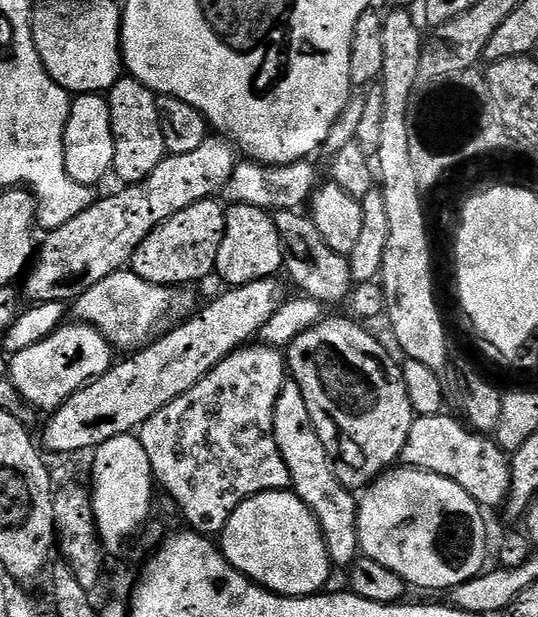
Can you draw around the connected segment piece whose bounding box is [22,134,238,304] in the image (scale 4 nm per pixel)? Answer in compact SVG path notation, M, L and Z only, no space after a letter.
M212 134L202 146L190 150L186 154L174 154L165 156L162 162L158 162L158 170L150 174L142 182L121 187L121 192L113 196L104 196L97 199L78 218L70 218L66 226L58 226L47 233L44 241L38 244L38 251L31 261L26 272L26 279L22 292L29 301L41 304L42 302L74 302L90 286L98 286L102 278L110 278L110 274L125 271L132 263L132 255L142 246L142 242L162 222L174 218L178 210L186 210L186 206L194 206L194 202L211 200L217 194L223 193L226 182L230 180L230 174L234 174L234 166L238 162L238 152L229 141L219 135Z

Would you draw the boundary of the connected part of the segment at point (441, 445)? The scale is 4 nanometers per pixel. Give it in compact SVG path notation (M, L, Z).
M443 411L413 419L400 460L419 472L450 478L450 482L462 486L462 490L466 490L466 494L470 494L470 498L474 498L481 509L489 510L499 504L501 507L507 501L512 469L509 453L501 450L495 439L472 431L463 419L455 420Z

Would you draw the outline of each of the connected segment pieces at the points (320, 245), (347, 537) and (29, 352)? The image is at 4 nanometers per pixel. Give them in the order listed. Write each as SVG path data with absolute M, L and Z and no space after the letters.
M300 210L277 212L274 219L278 226L278 234L284 240L283 271L288 272L287 279L293 285L296 283L303 295L320 301L321 305L343 305L354 289L352 267L348 265L348 257L340 256L334 250L330 250L330 246L326 246L326 238L318 234L318 226L314 226L311 215Z
M288 378L284 381L282 394L278 394L274 422L278 450L290 470L291 491L295 492L317 519L333 565L340 570L351 568L352 563L361 555L358 538L358 500L353 489L344 487L343 482L338 479L336 468L328 465L330 457L314 430L310 410L306 410L306 398L302 398L302 390L294 379Z
M65 322L42 342L11 353L8 373L26 403L41 413L51 414L66 402L66 398L111 370L114 363L112 352L114 345L97 328L79 322Z

